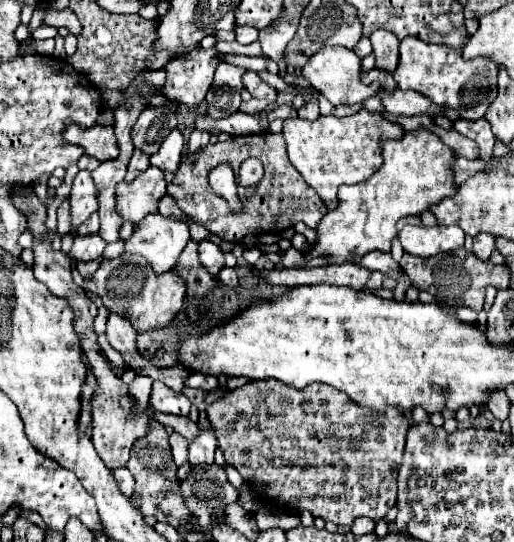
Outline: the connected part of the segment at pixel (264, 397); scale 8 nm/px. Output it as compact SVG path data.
M249 381L247 385L227 391L221 401L207 407L207 417L217 431L219 447L225 461L231 463L243 479L251 483L255 493L275 499L293 509L309 509L315 517L331 523L351 525L355 517L383 519L397 503L397 473L403 459L405 435L409 421L401 409L377 413L349 401L345 393L329 385L309 385L309 389L293 389L279 381Z

